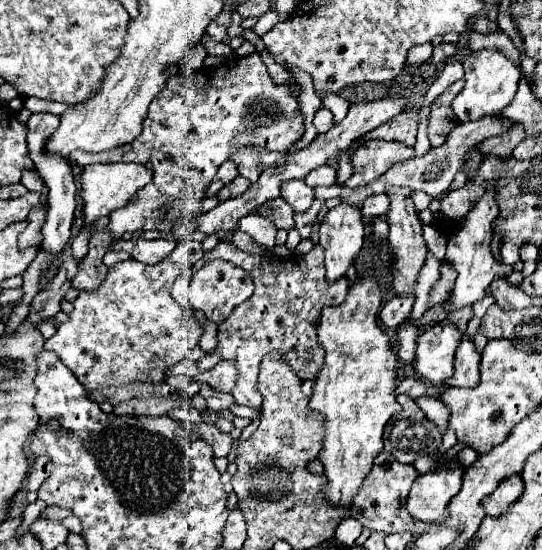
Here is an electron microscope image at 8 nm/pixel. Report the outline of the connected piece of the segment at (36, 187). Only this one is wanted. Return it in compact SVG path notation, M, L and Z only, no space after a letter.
M24 172L22 174L22 180L20 180L28 190L34 190L34 192L40 192L44 202L46 202L46 194L48 194L48 188L44 186L44 182L40 180L38 172Z

